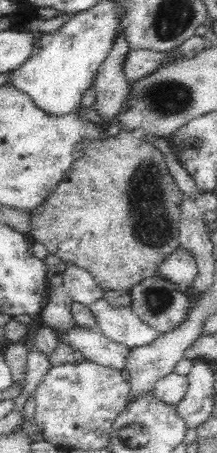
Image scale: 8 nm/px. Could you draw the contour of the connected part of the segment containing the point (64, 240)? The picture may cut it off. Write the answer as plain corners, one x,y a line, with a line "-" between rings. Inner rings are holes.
124,126
121,131
119,131
119,135
115,135
115,137
107,137
107,139
101,139
101,141
83,139
83,155
74,161
70,169
64,174
61,182
53,188
53,192
41,203
41,206
29,212
31,215
31,233
35,241
42,243
49,250
50,254
59,257
65,264
73,264
81,267
81,269
87,270
105,293
111,290
130,290
133,285
141,283
143,279
153,277
164,263
163,261
180,245
179,221
181,221
182,218
181,205
183,193
181,189
175,185
173,175
169,173
167,157
165,157
153,143
149,143
149,141
145,141
143,138
143,134
131,132

